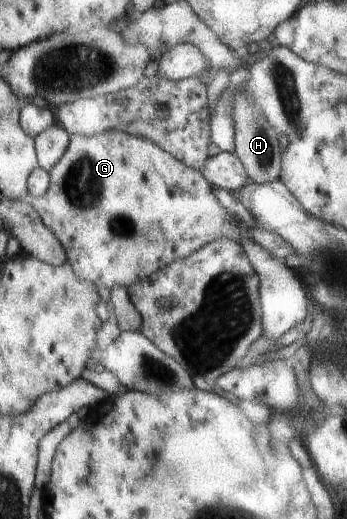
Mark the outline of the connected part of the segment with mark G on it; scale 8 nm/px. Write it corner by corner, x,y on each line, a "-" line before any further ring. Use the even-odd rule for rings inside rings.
108,131
90,136
71,135
66,152
49,172
49,189
44,193
44,196
31,198
30,204
34,207
34,210
37,210
40,220
46,225
46,228
60,241
65,250
66,262
73,266
78,276
94,283
94,286
98,286
99,289
103,288
106,292
114,287
127,289
132,285
136,285
138,281
144,280
158,272
158,270
172,265
174,261
190,257
212,241
217,239
236,240
235,216
224,205
221,205
212,190
211,184
204,179
200,171
186,166
181,159
174,158
174,155
162,150
157,143
127,135
120,131

